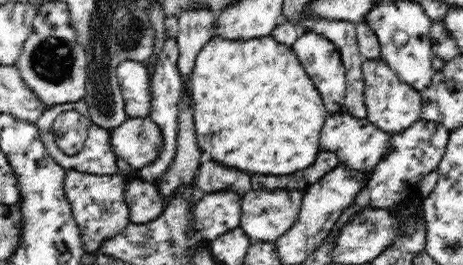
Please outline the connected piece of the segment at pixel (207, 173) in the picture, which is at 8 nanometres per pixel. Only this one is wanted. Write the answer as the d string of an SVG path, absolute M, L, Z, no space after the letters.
M214 160L203 162L199 165L196 178L196 189L201 194L232 191L243 196L252 191L250 174L238 169L222 167Z

